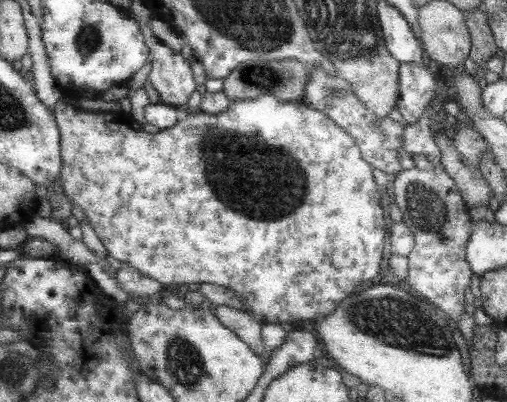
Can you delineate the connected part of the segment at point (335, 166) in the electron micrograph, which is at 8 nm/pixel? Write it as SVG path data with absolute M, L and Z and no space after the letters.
M269 93L263 96L259 96L256 99L245 99L242 101L235 101L228 106L228 110L225 109L220 113L206 113L203 111L190 111L185 113L179 118L178 123L171 128L165 130L159 130L155 134L145 132L145 130L133 130L129 124L121 124L121 122L113 122L113 120L107 120L105 116L99 114L99 110L86 110L85 108L80 108L79 106L71 105L71 103L59 102L56 108L56 119L58 122L58 127L61 131L61 148L62 148L62 159L63 166L60 172L61 182L64 186L65 194L71 199L73 204L77 204L83 210L84 214L91 221L93 228L95 228L96 233L100 236L100 239L103 241L105 248L108 250L108 254L119 260L120 262L126 262L128 265L133 266L149 278L158 280L164 285L172 288L176 284L218 284L221 286L226 286L231 290L234 290L244 302L244 306L254 312L256 316L262 316L264 322L269 322L273 324L279 324L280 322L295 322L295 320L315 320L323 319L324 316L327 316L329 312L335 310L335 306L349 294L355 290L355 286L371 280L377 270L379 270L379 262L381 262L381 244L383 244L383 234L385 234L385 222L383 222L383 210L379 206L379 192L377 192L378 186L375 186L373 182L373 176L371 176L371 167L369 166L368 161L366 161L363 156L359 156L359 146L356 144L353 136L348 132L345 132L339 125L335 124L328 116L325 116L324 113L319 112L318 110L312 109L304 101L284 101L281 100L278 96L275 96L273 93Z

